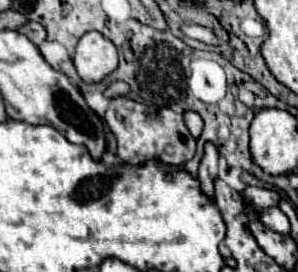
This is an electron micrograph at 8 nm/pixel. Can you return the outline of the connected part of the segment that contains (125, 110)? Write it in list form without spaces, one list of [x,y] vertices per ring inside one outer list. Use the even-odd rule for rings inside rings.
[[[120,95],[120,97],[110,99],[104,119],[118,141],[118,157],[126,163],[142,163],[148,159],[158,159],[170,165],[184,165],[188,159],[194,157],[196,139],[184,125],[182,115],[174,113],[168,107],[152,109],[144,103],[138,103]]]

